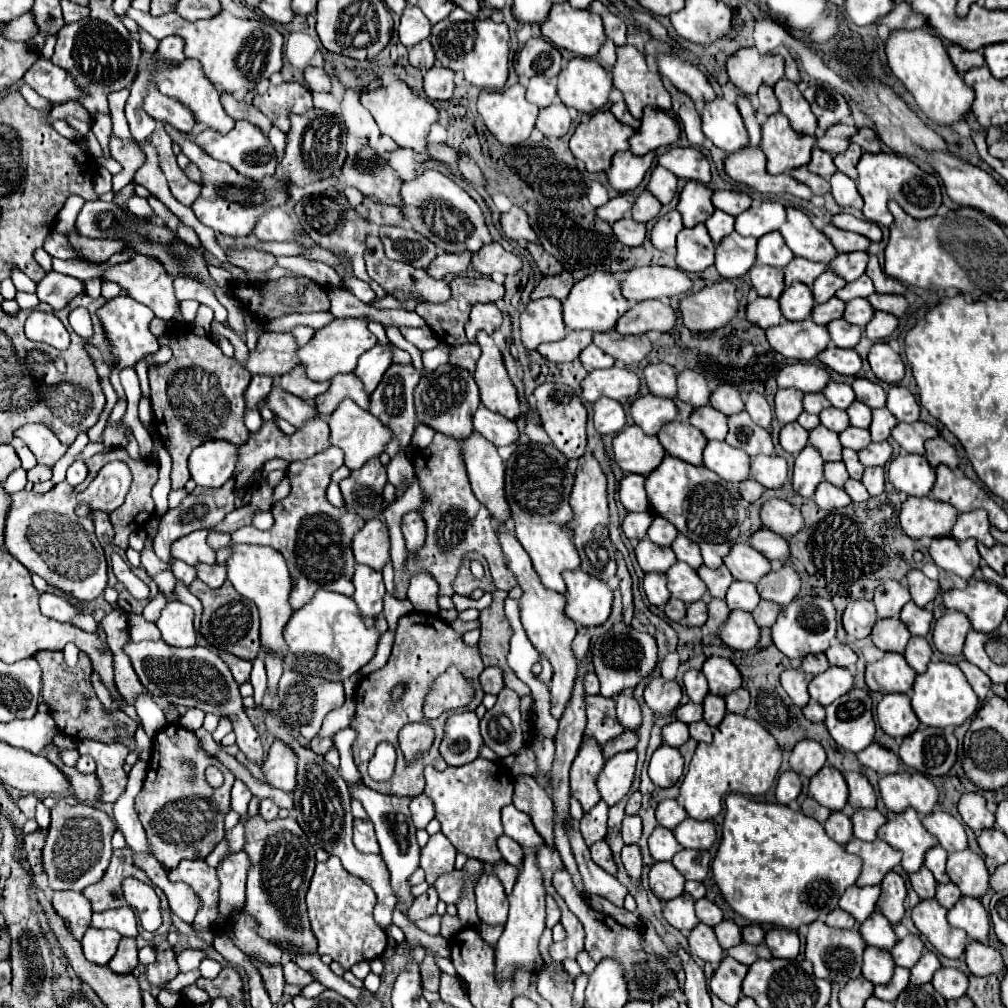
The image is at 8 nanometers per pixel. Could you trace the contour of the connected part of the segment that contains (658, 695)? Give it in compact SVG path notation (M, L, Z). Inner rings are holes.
M655 677L645 687L645 703L657 715L671 715L681 701L681 687L675 681L665 681L663 677Z

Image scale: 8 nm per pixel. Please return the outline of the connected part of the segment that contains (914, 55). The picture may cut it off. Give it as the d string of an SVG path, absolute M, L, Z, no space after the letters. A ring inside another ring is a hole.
M929 27L915 29L913 33L905 33L905 31L891 33L885 43L885 51L889 57L891 71L901 79L905 89L915 97L917 107L933 123L937 123L941 127L953 127L955 123L965 119L967 113L971 111L975 93L959 77L957 69L951 65L951 59L947 55L943 41L931 33L933 31Z

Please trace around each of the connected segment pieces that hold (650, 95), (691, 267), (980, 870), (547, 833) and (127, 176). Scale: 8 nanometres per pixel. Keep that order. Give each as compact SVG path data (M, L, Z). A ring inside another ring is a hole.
M631 45L617 49L617 63L613 67L613 85L625 95L629 113L641 119L645 107L671 111L671 95L661 83L659 73L647 69L643 53Z
M695 225L683 229L677 235L677 267L683 271L705 271L713 265L715 243L711 241L707 227Z
M969 849L949 855L947 875L965 897L981 897L989 889L989 871L985 861L981 855Z
M517 775L515 777L515 795L513 805L527 813L535 825L535 829L545 839L545 845L553 847L553 801L547 797L545 789L537 785L535 777Z
M111 135L109 139L109 149L111 157L121 163L122 171L112 177L112 191L119 192L123 187L133 181L135 171L145 163L145 157L137 149L137 145L129 141L121 141Z

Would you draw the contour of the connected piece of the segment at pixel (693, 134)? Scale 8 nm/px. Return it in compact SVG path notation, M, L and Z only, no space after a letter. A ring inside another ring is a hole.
M677 91L677 101L679 101L679 119L685 127L685 133L687 133L687 139L689 143L693 145L703 145L705 141L705 135L701 133L701 119L699 119L699 113L695 109L695 101L691 101L685 93Z

